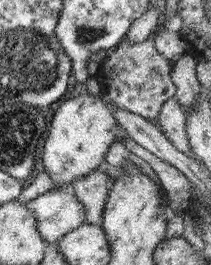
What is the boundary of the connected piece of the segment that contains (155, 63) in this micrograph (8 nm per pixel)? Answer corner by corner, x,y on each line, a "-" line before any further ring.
150,37
133,45
123,38
115,49
108,51
103,63
99,64
95,78
100,85
101,95
104,95
108,103
153,122
163,102
174,96
176,91
170,79
168,64
168,61
155,51

